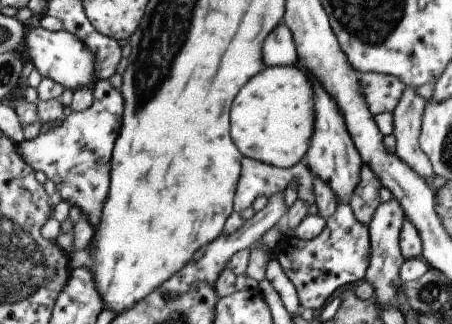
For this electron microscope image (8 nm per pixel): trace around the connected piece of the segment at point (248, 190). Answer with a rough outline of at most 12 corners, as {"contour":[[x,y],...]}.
{"contour":[[244,156],[233,199],[242,213],[260,195],[297,185],[297,199],[315,203],[305,161],[282,169]]}

